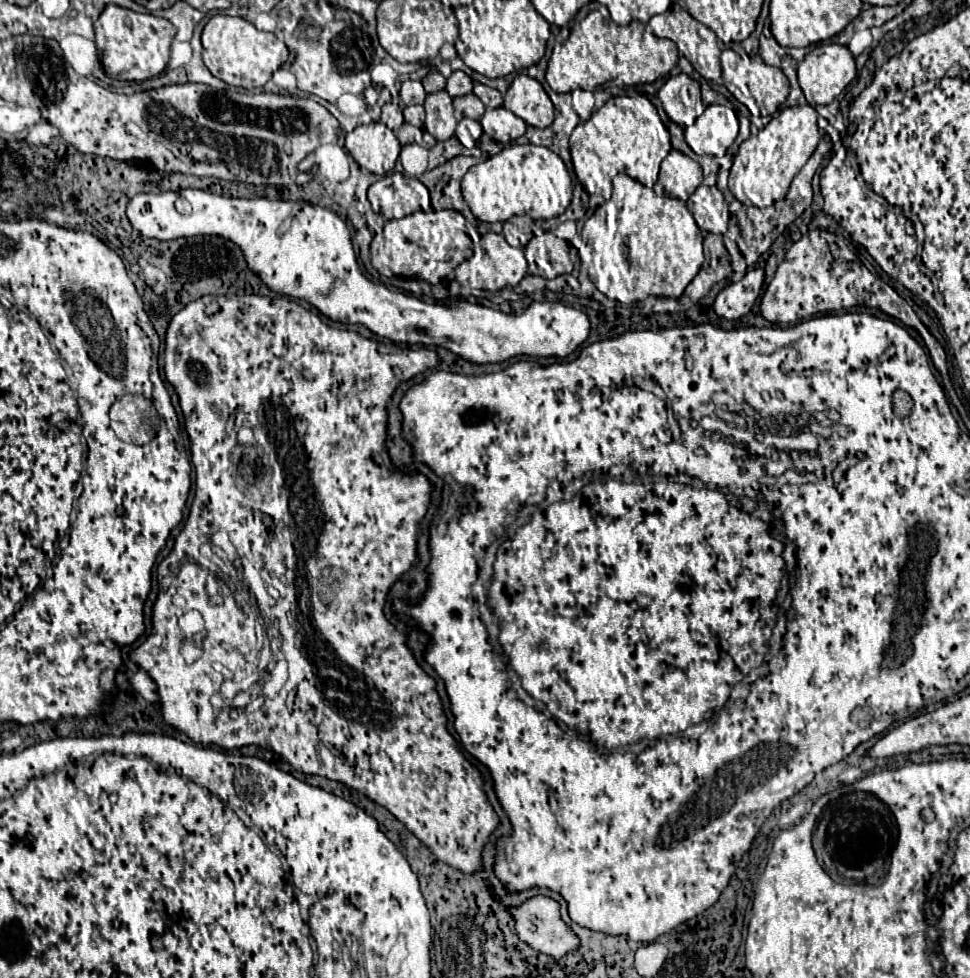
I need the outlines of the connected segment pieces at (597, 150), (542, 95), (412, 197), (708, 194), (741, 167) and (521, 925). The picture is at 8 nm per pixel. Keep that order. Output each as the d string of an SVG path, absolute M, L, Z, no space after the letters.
M613 97L601 109L597 109L587 121L579 123L569 139L573 169L587 193L611 197L611 179L617 173L627 173L645 187L653 187L657 181L659 165L671 151L669 131L659 119L653 103L643 97Z
M519 73L509 85L503 107L521 117L527 125L539 129L549 127L555 119L555 109L549 95L545 93L537 79L525 73Z
M398 172L389 173L372 184L368 189L367 197L374 210L376 205L379 206L380 213L385 218L384 225L387 221L397 221L397 219L409 217L411 213L417 213L417 211L421 211L421 213L437 211L431 205L430 193L425 185L416 178L410 178Z
M699 185L689 197L687 206L693 213L699 229L709 233L725 233L729 223L729 209L723 199L723 193L717 187Z
M811 105L787 107L777 113L767 127L763 127L755 137L741 143L733 167L729 173L729 189L743 203L753 207L769 207L781 201L807 159L817 149L821 135L817 127L817 111Z
M535 895L531 899L525 899L517 907L507 907L509 915L515 921L517 937L523 943L527 943L529 947L533 947L535 951L541 951L541 953L551 955L555 959L565 957L567 953L571 953L571 951L575 951L579 947L579 937L563 923L563 919L559 915L559 909L561 909L561 905L555 899L545 897L545 895Z

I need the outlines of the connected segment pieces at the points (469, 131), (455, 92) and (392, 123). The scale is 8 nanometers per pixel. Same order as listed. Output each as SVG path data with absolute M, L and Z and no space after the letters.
M461 119L459 125L457 125L457 133L455 137L465 145L465 147L475 147L477 139L481 137L483 129L479 125L479 121L473 121L473 119Z
M453 71L453 75L447 79L447 87L445 91L451 97L459 97L459 95L467 95L473 89L473 81L469 75L465 75L463 71Z
M387 103L383 105L383 111L381 111L381 121L389 127L389 129L399 129L403 125L403 113L401 113L401 107L397 103Z

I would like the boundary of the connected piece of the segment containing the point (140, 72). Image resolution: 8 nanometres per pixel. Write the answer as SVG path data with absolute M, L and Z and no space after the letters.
M107 5L93 27L97 51L109 77L119 81L145 81L159 75L167 67L171 41L175 37L171 21L151 13L135 13L119 5Z

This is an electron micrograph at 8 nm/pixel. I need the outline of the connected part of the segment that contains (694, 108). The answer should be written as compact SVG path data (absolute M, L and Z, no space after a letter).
M685 73L669 77L657 95L661 99L667 117L679 127L693 125L695 119L705 111L701 103L699 83Z

